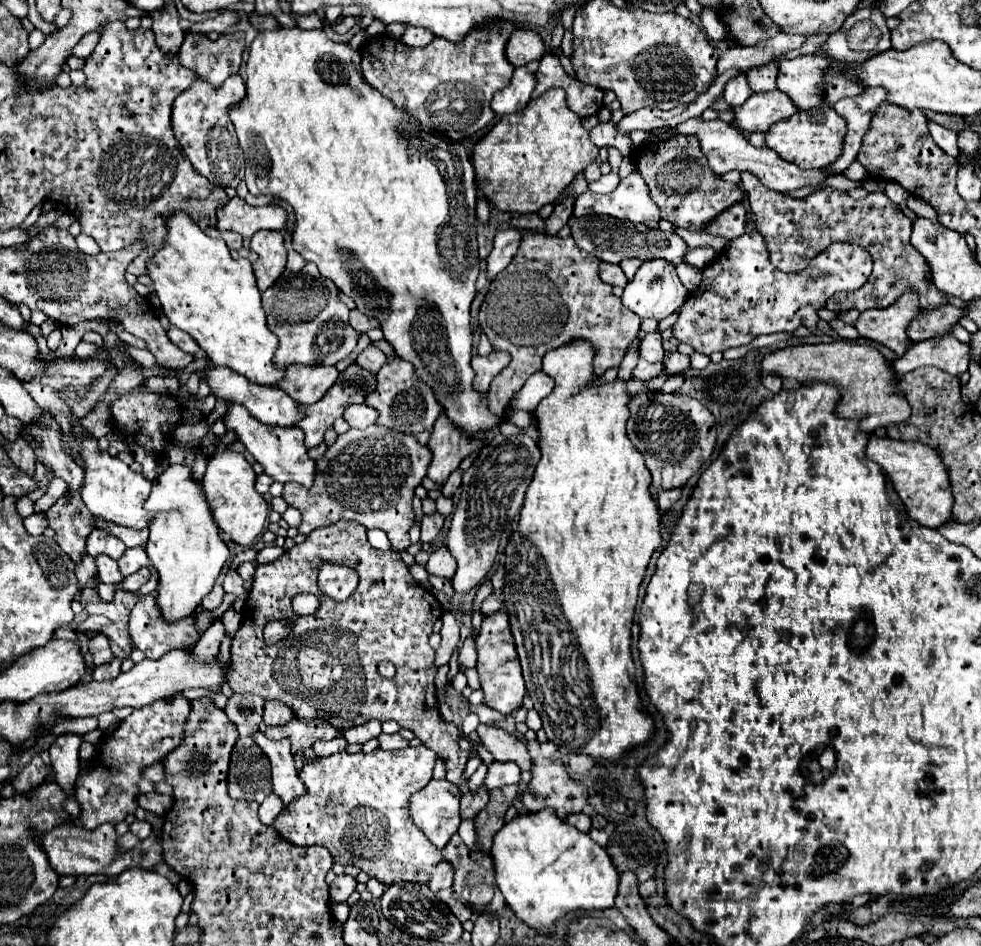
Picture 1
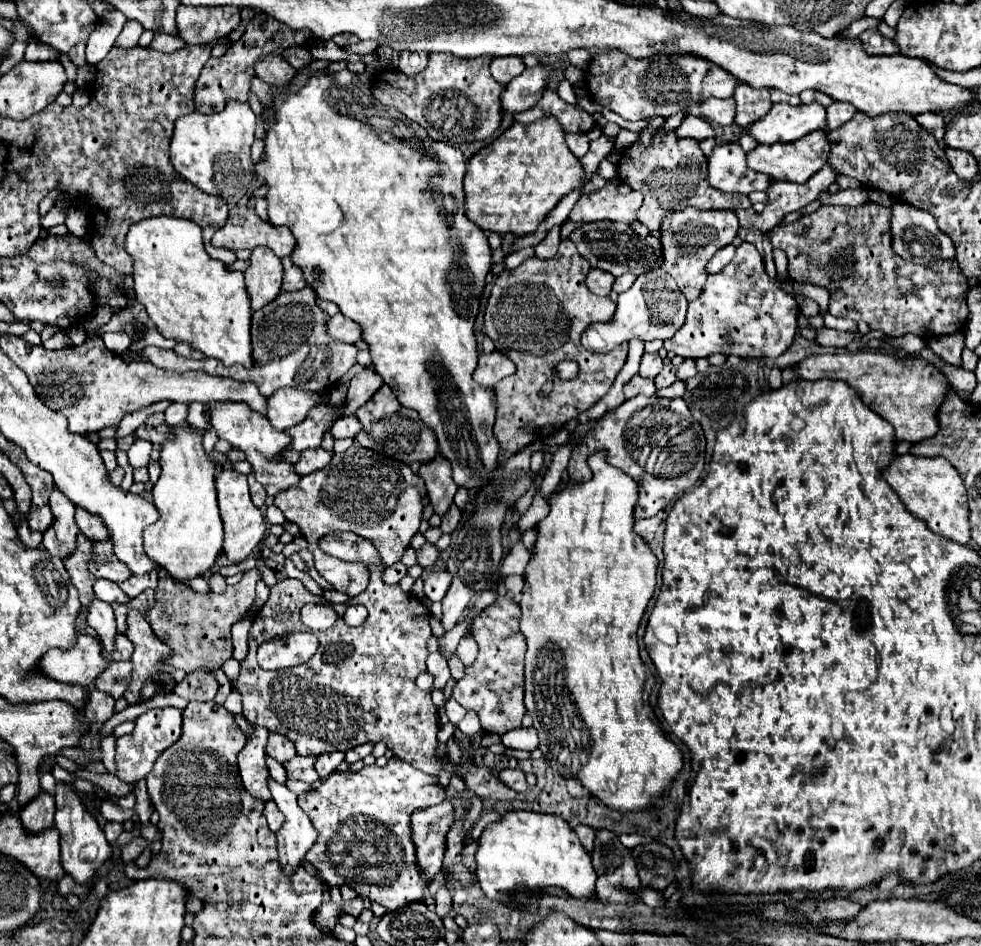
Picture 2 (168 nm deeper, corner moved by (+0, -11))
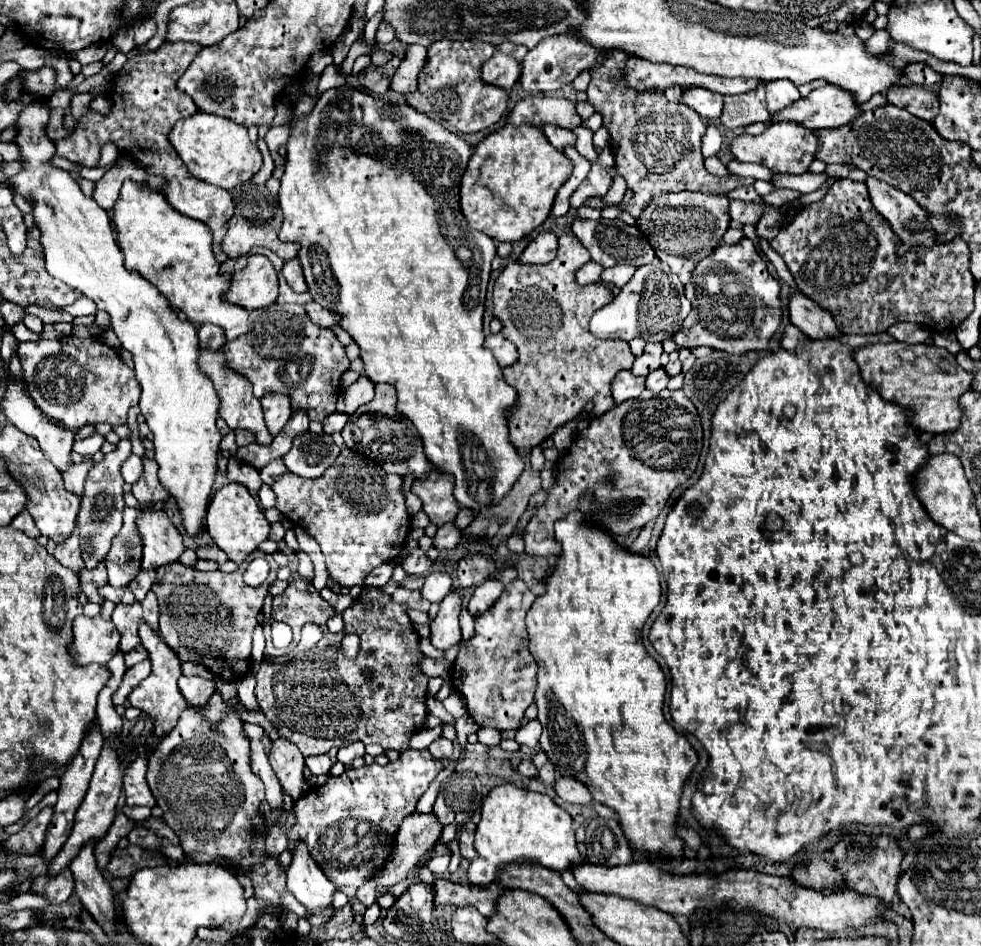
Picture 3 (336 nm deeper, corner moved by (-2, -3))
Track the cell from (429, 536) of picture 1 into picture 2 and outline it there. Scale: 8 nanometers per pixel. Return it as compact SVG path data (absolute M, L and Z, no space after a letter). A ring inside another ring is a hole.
M425 543L419 551L417 551L417 565L421 565L423 569L429 569L439 557L439 549L431 543Z

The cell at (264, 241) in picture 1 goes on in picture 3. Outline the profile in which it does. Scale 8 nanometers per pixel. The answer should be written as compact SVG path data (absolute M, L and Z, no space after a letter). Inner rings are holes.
M249 255L249 261L247 261L245 269L233 273L231 287L225 293L225 301L237 303L237 305L245 307L247 311L253 311L253 309L273 305L277 295L279 295L279 275L277 275L275 267L271 265L271 261L265 255Z

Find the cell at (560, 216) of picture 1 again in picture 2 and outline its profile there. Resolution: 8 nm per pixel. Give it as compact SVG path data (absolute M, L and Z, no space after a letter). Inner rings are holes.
M553 227L549 233L547 233L547 237L535 247L535 257L537 259L551 259L555 253L557 253L557 247L559 247L559 229L561 227Z

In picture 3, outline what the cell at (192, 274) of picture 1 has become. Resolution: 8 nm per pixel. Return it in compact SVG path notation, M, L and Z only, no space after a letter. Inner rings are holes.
M125 181L121 187L121 197L113 207L113 221L119 233L119 247L125 255L125 267L155 285L171 307L185 313L191 323L221 327L227 341L247 333L249 313L239 305L223 301L231 275L219 273L219 261L211 251L211 231L205 223L173 211L159 191L141 189L139 183L131 181Z

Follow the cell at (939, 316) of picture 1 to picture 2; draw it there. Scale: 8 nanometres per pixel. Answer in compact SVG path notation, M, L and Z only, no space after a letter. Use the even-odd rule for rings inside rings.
M953 333L953 335L943 335L943 337L933 337L927 341L929 349L935 351L945 363L953 367L961 367L961 351L963 351L963 333Z

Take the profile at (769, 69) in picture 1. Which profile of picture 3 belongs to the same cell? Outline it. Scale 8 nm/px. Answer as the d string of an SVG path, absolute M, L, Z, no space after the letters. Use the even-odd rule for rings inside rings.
M765 85L741 95L725 95L725 107L721 123L727 129L747 127L757 121L769 121L769 109L765 101Z

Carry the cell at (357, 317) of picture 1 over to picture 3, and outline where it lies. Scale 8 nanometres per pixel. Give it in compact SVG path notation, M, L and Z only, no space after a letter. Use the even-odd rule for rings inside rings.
M315 301L307 303L305 309L307 309L311 321L313 321L315 325L319 325L319 327L337 327L337 325L341 323L341 317L343 317L343 315L337 313L337 311L327 311L325 307L321 307L321 305L315 303Z

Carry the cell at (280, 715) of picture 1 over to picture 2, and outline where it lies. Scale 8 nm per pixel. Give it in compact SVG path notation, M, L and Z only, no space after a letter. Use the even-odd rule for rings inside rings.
M269 733L267 755L273 757L275 761L279 761L279 763L287 763L287 761L291 761L297 753L295 753L295 745L293 745L287 737L283 737L283 735L279 735L279 733Z

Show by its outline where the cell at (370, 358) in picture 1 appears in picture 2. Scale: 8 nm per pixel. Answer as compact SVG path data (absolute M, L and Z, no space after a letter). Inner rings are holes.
M373 367L363 369L361 373L357 373L351 379L351 387L347 391L347 399L345 399L345 407L343 407L343 415L353 415L363 403L367 403L375 391L383 385L381 377L373 371Z

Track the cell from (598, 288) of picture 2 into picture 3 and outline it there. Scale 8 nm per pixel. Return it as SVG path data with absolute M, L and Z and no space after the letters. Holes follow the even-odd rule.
M595 261L585 263L585 267L581 267L581 269L577 271L577 283L581 283L581 285L599 283L599 281L601 281L601 273L603 273L603 267L597 265Z

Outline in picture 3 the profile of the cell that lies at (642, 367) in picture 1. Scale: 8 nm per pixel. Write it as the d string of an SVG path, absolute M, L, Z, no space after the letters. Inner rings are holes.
M619 371L613 379L613 399L615 403L623 403L627 399L635 399L645 389L645 377L637 377L631 371Z

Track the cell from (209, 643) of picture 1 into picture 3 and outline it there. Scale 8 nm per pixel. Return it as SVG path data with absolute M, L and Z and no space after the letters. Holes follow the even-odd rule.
M183 675L183 677L179 677L179 689L181 689L181 695L187 699L187 703L203 705L215 693L215 681L203 679L203 677L185 679L185 675Z

